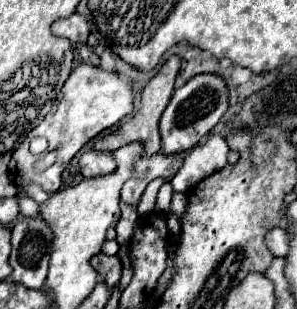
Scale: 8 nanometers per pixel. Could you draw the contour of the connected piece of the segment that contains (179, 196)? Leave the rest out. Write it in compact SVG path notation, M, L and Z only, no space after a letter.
M174 192L172 195L170 210L176 214L176 216L182 216L184 210L186 210L186 194Z

